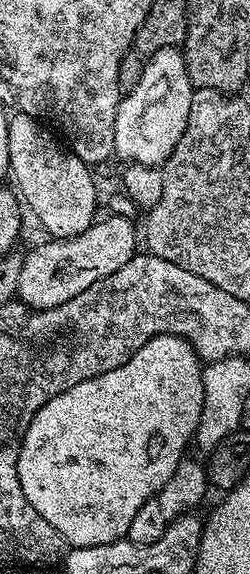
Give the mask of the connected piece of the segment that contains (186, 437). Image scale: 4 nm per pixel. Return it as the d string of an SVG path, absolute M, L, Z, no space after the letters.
M158 335L146 342L133 357L126 359L122 367L114 367L114 371L106 371L82 383L74 383L74 387L54 395L54 399L50 399L36 412L30 427L26 427L26 435L22 439L22 447L18 455L18 479L22 483L22 495L30 499L30 507L34 507L34 511L38 511L38 515L42 515L42 519L46 519L46 523L50 523L50 527L58 531L58 535L65 537L69 546L98 547L106 543L125 540L130 531L130 522L133 521L134 515L138 515L138 507L142 507L142 503L153 500L159 494L160 489L166 487L178 463L185 460L187 453L184 452L187 451L188 444L190 446L193 444L198 419L202 415L203 374L201 359L194 352L189 341L183 341L181 337L174 335Z

